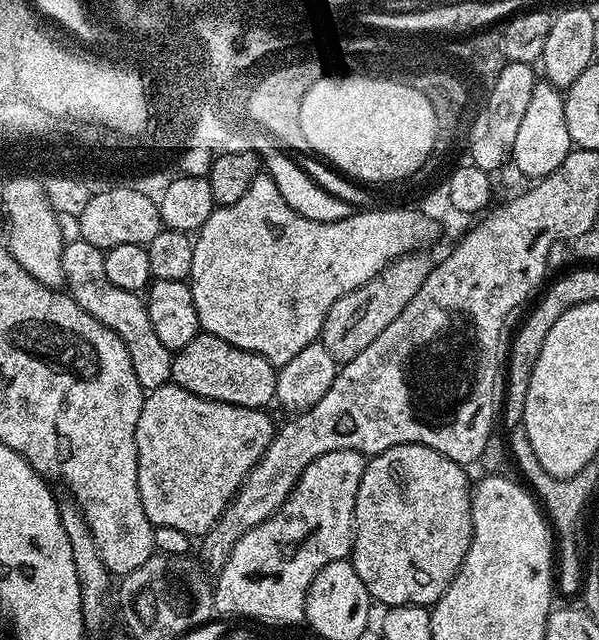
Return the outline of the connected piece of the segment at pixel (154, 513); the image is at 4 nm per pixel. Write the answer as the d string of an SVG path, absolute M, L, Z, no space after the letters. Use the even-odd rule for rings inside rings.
M175 385L147 392L135 429L135 449L139 457L139 496L152 525L179 529L190 537L208 532L275 435L275 424L266 414L261 408L210 401Z

